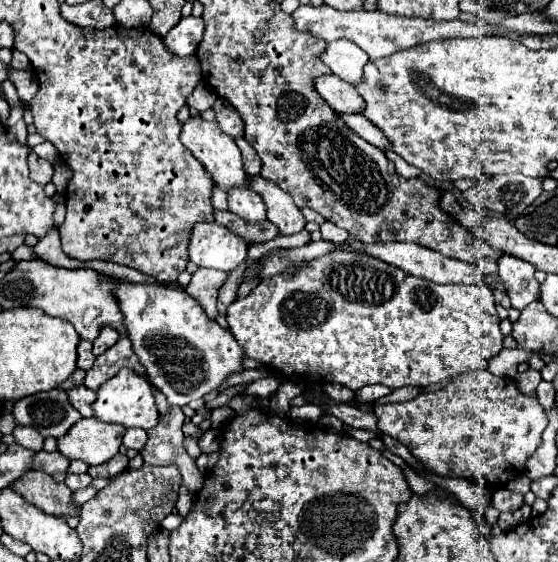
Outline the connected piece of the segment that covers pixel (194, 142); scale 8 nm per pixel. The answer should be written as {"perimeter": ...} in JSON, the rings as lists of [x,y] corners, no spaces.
{"perimeter":[[[189,117],[189,121],[183,125],[181,131],[181,143],[197,157],[197,161],[207,169],[207,173],[211,175],[211,179],[215,181],[215,185],[223,191],[229,191],[233,187],[243,187],[247,181],[247,173],[243,169],[241,163],[241,153],[235,145],[235,141],[221,133],[219,127],[211,121],[203,121],[201,117]]]}

